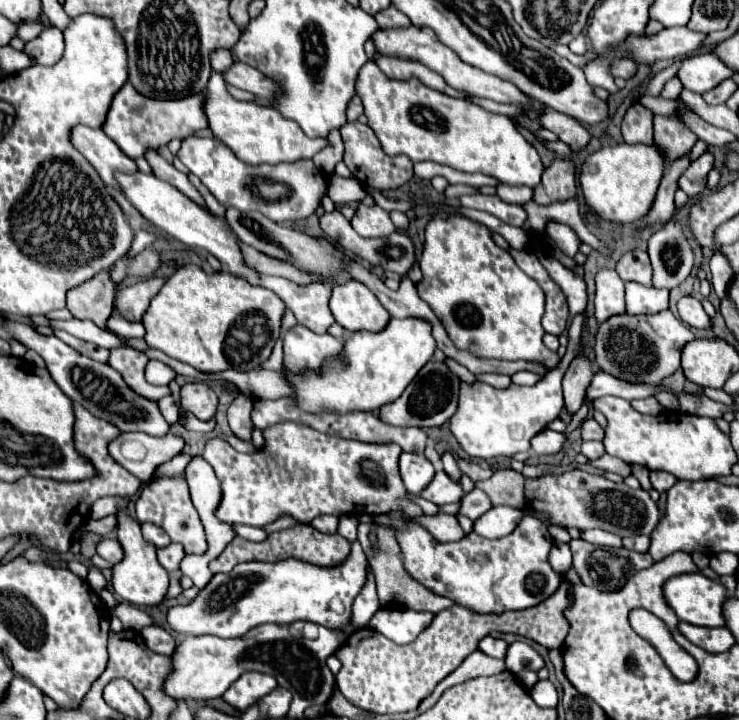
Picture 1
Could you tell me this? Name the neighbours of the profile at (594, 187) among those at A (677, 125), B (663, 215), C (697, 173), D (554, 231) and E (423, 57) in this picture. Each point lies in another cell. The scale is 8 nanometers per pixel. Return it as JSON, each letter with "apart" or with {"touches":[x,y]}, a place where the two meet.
{"A":{"touches":[661,151]},"B":{"touches":[657,189]},"C":"apart","D":"apart","E":"apart"}

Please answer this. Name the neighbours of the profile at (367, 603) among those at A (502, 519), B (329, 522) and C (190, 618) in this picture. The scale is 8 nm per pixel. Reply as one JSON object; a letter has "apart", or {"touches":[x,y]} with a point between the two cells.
{"A":"apart","B":"apart","C":{"touches":[355,599]}}

